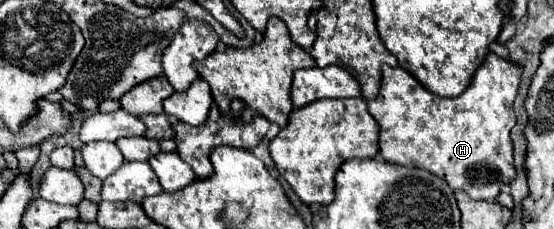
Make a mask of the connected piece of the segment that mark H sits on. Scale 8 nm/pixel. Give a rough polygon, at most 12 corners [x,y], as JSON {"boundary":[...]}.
{"boundary":[[494,53],[432,95],[384,65],[380,157],[472,199],[516,177],[520,67]]}

